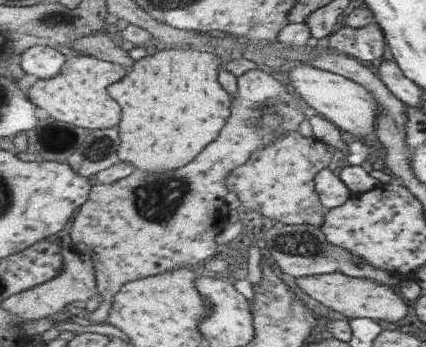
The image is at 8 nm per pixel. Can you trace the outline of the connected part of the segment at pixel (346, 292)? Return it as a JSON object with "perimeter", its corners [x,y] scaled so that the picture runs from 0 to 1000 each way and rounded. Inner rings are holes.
{"perimeter":[[[808,787],[692,798],[690,810],[718,850],[749,867],[789,905],[803,905],[822,919],[876,916],[878,925],[908,925],[930,934],[962,893],[958,867],[946,859],[934,836],[925,836],[920,821],[901,821],[894,813],[878,816]]]}

